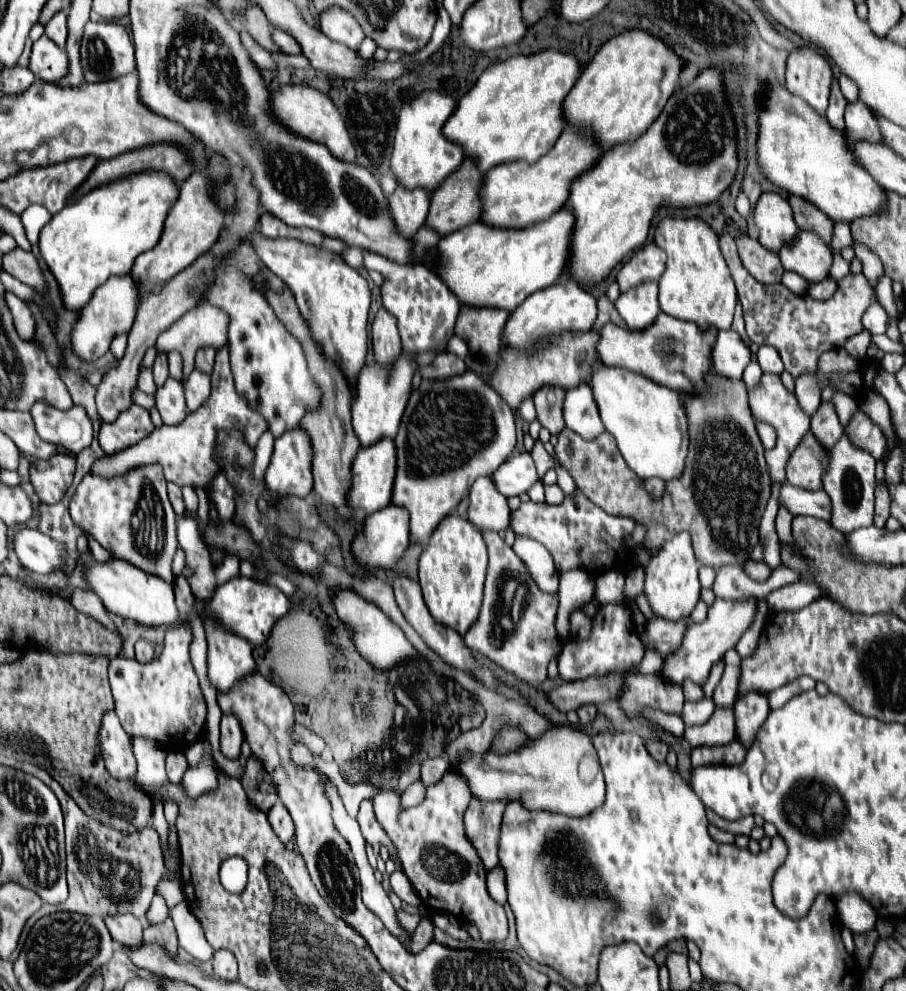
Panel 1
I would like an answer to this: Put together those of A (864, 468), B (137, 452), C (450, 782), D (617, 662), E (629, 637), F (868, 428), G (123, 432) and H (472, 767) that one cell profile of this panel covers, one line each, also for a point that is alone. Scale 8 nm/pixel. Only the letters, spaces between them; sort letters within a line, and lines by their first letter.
A
B
C
D E
F
G
H

